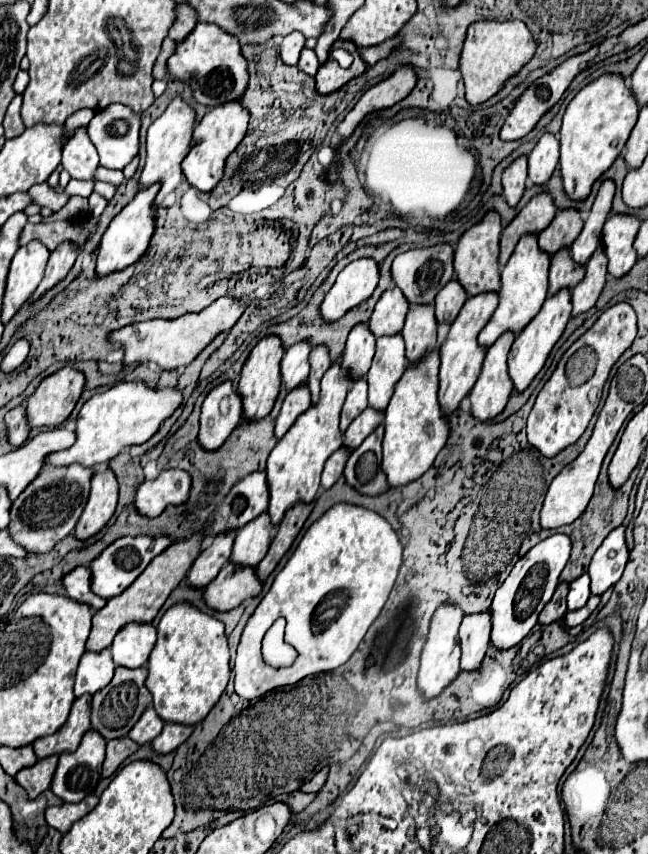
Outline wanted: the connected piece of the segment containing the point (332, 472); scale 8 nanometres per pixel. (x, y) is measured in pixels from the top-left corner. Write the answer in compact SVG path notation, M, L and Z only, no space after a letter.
M345 447L337 449L325 463L325 469L323 469L323 475L321 475L321 487L323 489L329 489L335 485L335 481L343 475L343 467L349 459L349 451Z

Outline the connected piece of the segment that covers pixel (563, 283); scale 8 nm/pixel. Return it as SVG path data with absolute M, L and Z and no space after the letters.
M569 249L567 251L559 251L559 255L555 255L555 259L551 259L551 267L549 267L549 297L559 293L561 289L573 289L575 285L579 285L585 277L585 269L583 267L575 267L575 263L571 263L569 257Z

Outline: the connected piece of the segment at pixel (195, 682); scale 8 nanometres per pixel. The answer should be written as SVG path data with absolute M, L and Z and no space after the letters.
M179 603L163 615L157 627L157 645L147 665L147 689L153 695L157 715L165 723L197 725L223 695L231 677L229 647L223 629L221 621L187 603Z

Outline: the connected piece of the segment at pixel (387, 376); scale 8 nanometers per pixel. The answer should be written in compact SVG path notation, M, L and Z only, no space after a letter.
M401 335L379 337L373 365L367 373L369 383L369 407L375 411L385 411L393 395L395 383L405 371L405 347Z

